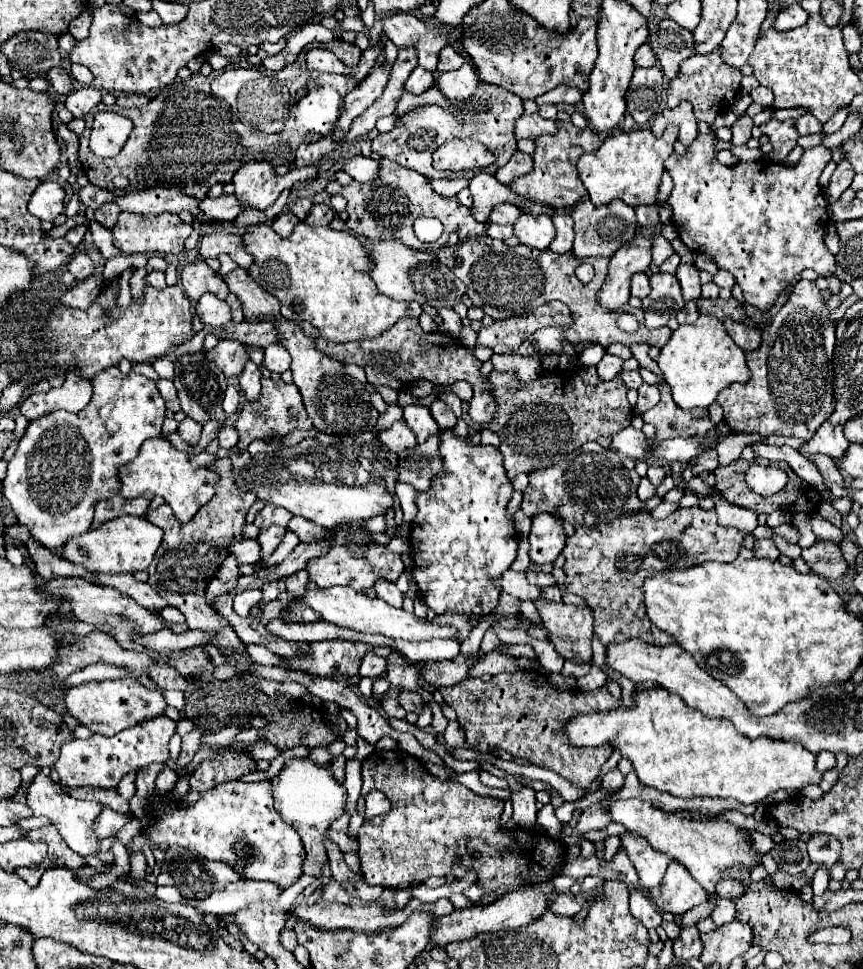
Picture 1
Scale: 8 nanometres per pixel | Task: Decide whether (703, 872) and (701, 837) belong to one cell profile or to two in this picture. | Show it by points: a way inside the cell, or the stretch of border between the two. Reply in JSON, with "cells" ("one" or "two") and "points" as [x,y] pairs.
{"cells":"one","points":[[703,855]]}

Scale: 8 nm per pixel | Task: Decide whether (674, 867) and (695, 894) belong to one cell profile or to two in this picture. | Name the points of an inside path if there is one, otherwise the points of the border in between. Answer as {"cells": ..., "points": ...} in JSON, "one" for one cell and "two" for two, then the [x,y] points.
{"cells":"one","points":[[684,882]]}

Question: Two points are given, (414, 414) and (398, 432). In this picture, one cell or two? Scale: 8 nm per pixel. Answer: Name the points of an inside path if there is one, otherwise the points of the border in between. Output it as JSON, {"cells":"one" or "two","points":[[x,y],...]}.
{"cells":"two","points":[[402,420],[405,420],[405,423],[407,423],[407,425],[411,428],[411,431],[413,431],[413,433],[415,434],[418,444]]}

